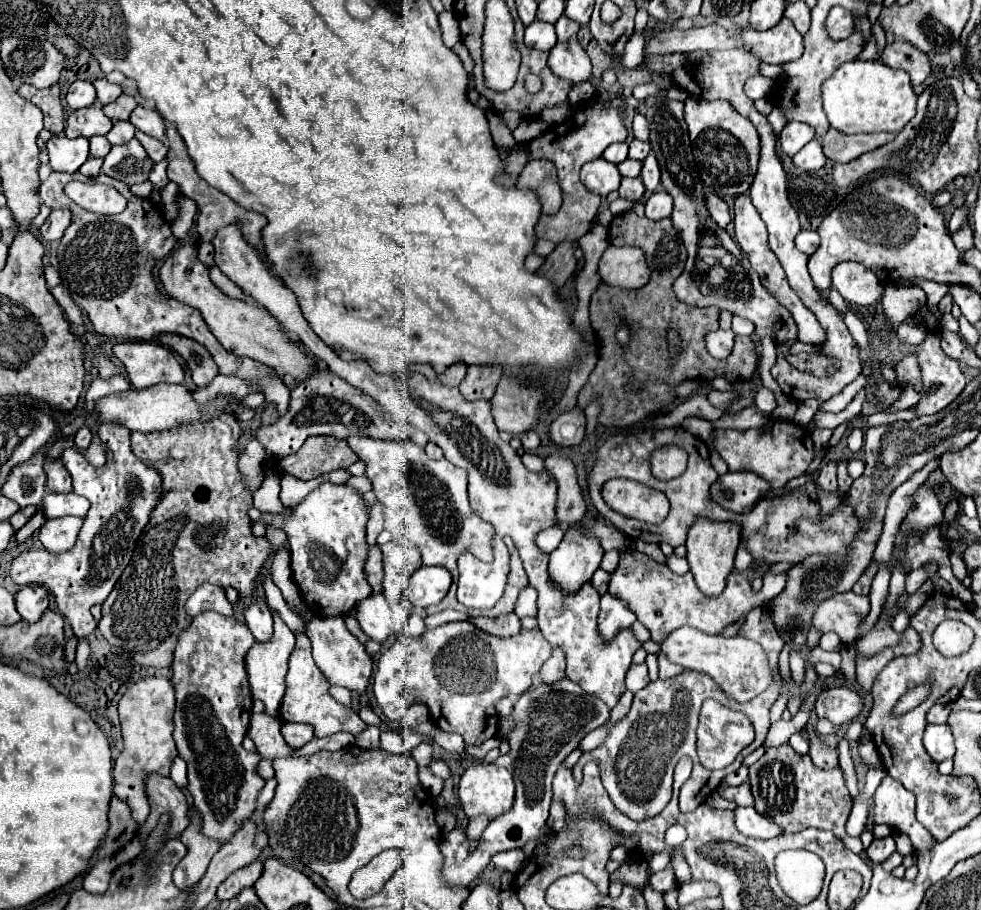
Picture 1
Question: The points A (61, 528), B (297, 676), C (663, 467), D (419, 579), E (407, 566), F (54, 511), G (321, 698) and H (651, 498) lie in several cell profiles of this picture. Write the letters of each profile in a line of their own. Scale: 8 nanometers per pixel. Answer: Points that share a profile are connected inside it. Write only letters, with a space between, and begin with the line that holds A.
A
B G
C
D
E
F
H

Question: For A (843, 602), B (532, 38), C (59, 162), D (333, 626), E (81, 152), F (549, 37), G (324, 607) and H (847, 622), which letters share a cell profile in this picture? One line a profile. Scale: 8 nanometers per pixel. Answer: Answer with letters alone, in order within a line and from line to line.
A H
B F
C E
D
G

